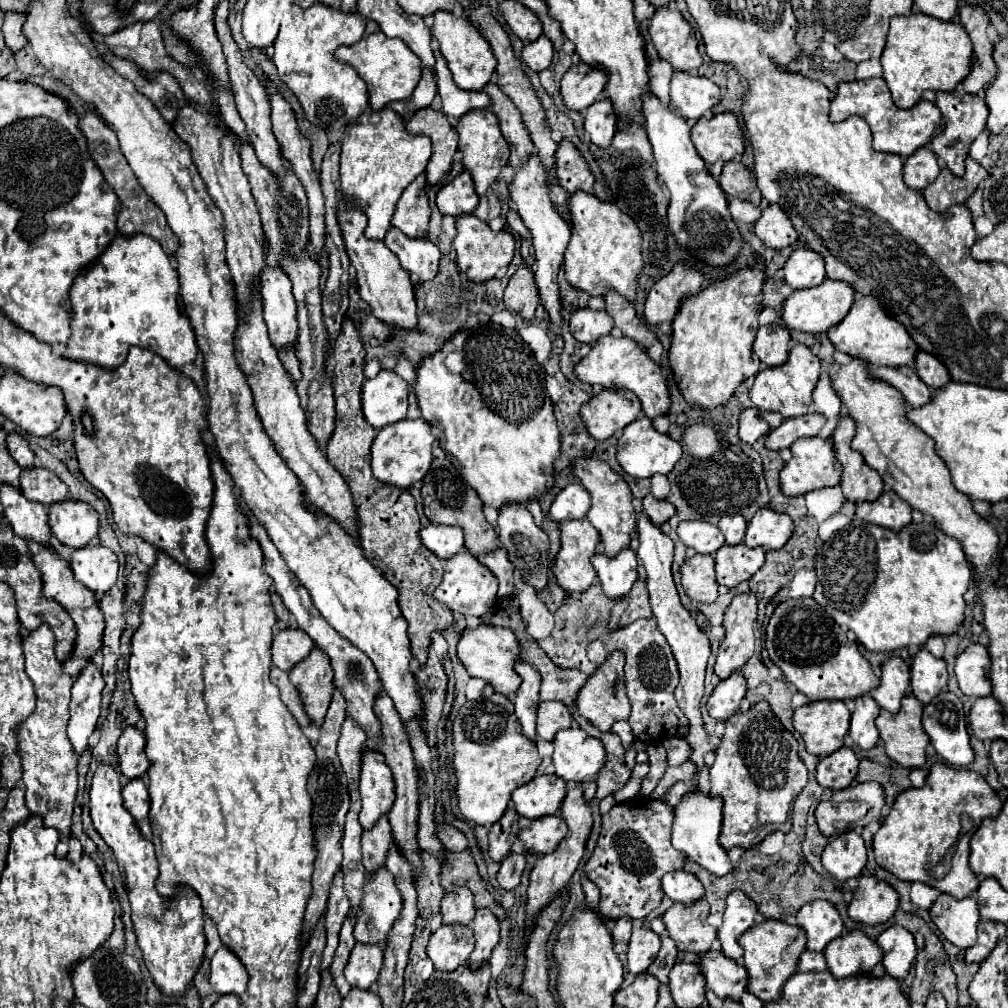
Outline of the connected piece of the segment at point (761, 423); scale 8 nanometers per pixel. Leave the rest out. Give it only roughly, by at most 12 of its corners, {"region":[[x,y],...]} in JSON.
{"region":[[758,408],[742,410],[738,436],[754,444],[770,426]]}

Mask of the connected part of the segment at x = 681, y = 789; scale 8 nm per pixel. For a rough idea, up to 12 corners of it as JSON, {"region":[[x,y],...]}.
{"region":[[684,782],[670,788],[663,800],[676,807],[681,798],[690,791]]}

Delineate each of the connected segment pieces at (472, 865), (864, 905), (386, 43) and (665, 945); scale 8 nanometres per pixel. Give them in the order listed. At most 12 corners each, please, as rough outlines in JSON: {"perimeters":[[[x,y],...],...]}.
{"perimeters":[[[446,852],[442,888],[466,886],[476,908],[490,908],[498,920],[506,910],[482,882],[472,852]],[[876,876],[858,878],[848,904],[852,920],[882,924],[898,894]],[[374,32],[336,50],[368,84],[372,110],[408,98],[420,58]],[[664,932],[654,964],[648,968],[662,984],[668,982],[678,950]]]}

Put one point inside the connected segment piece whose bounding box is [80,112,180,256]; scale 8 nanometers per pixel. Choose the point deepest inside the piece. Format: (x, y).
(139, 215)

